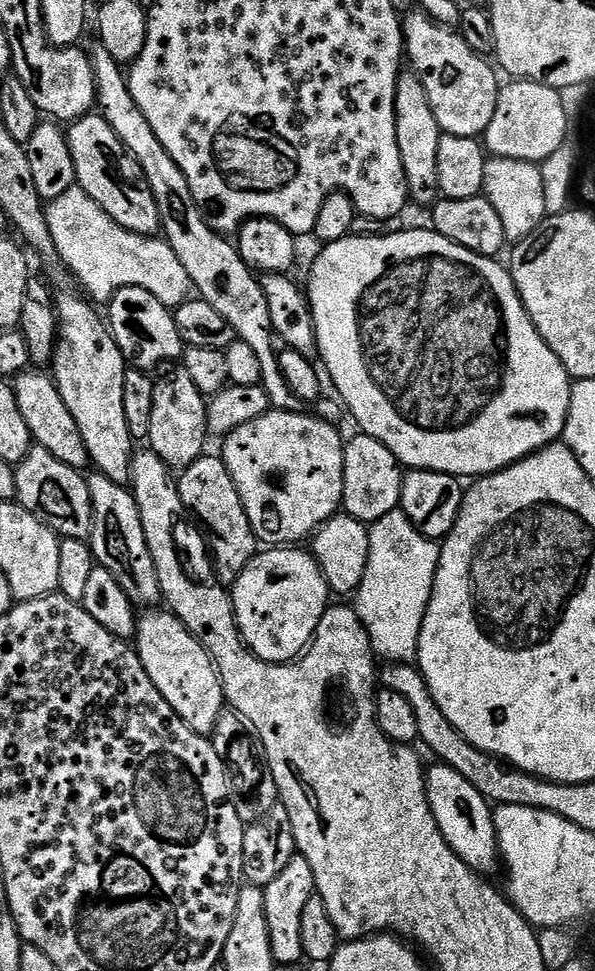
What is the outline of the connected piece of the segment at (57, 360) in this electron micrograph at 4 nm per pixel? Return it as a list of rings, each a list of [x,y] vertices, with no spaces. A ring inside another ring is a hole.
[[[60,292],[54,299],[58,335],[50,375],[56,381],[62,402],[66,402],[66,410],[70,410],[70,418],[74,418],[74,426],[78,426],[78,434],[82,434],[91,467],[115,484],[127,485],[132,470],[134,437],[122,410],[126,361],[107,323],[96,314],[97,309],[76,292]]]

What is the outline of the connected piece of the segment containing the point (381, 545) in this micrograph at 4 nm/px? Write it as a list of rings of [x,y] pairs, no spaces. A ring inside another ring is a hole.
[[[395,510],[386,514],[368,528],[368,565],[359,588],[354,593],[354,607],[357,618],[368,632],[373,653],[381,661],[407,664],[415,661],[418,638],[422,630],[424,615],[432,597],[432,583],[436,577],[438,548],[427,540],[406,518],[406,514]]]

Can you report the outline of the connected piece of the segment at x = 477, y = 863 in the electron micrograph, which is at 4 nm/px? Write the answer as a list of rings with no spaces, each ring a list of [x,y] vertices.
[[[433,763],[433,768],[429,770],[428,777],[425,775],[422,780],[422,792],[428,795],[426,808],[432,812],[434,822],[442,834],[442,838],[458,854],[462,862],[477,874],[488,874],[492,867],[498,864],[498,849],[496,846],[496,831],[492,821],[493,809],[489,801],[483,800],[458,774],[453,768],[448,768],[445,764]]]

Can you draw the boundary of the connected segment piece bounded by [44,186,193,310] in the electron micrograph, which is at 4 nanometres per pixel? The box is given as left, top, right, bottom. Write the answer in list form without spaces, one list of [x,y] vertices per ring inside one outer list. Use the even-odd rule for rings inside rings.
[[[78,186],[66,190],[56,200],[47,201],[44,218],[48,223],[50,238],[54,238],[54,246],[60,255],[61,265],[65,269],[69,268],[76,275],[81,284],[79,287],[97,305],[107,305],[119,288],[141,288],[146,290],[146,294],[154,294],[154,298],[158,298],[158,302],[165,304],[169,310],[175,309],[177,304],[182,304],[189,299],[190,293],[193,291],[192,283],[186,274],[186,269],[182,266],[182,262],[178,262],[178,258],[172,247],[168,245],[167,240],[139,236],[122,226],[118,226],[96,205],[94,198],[90,198]]]

